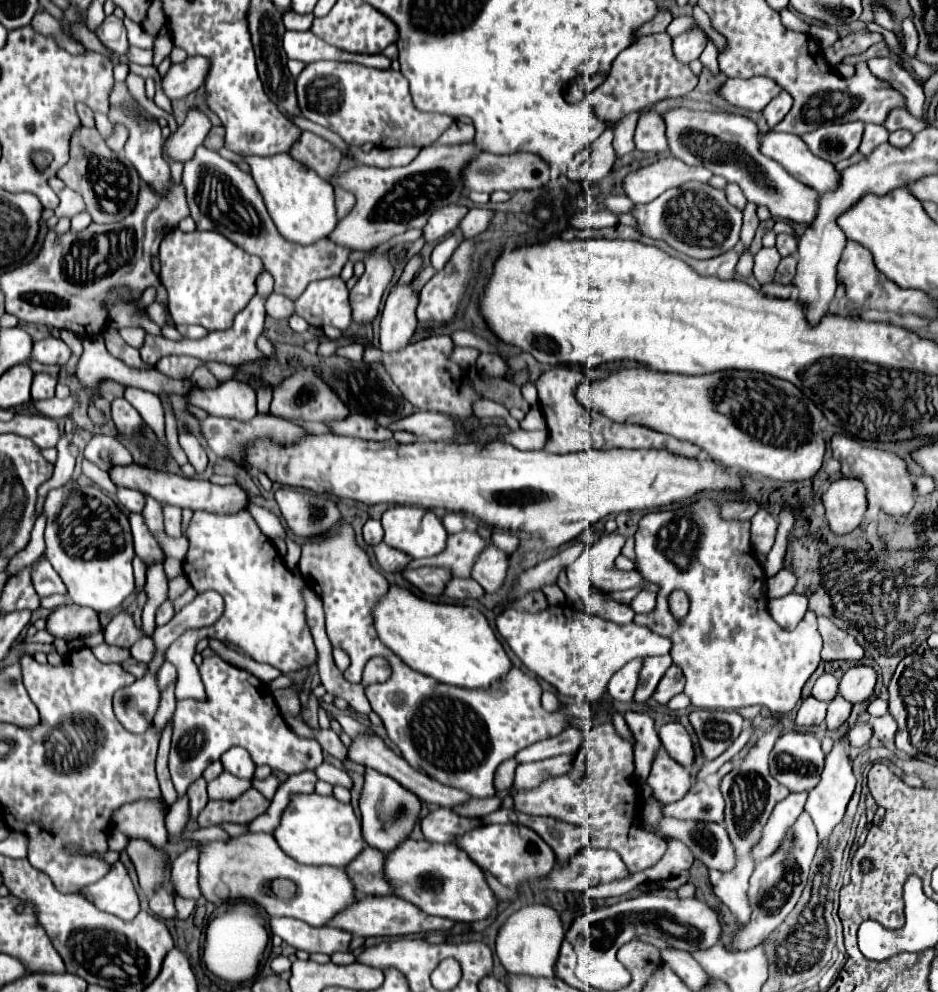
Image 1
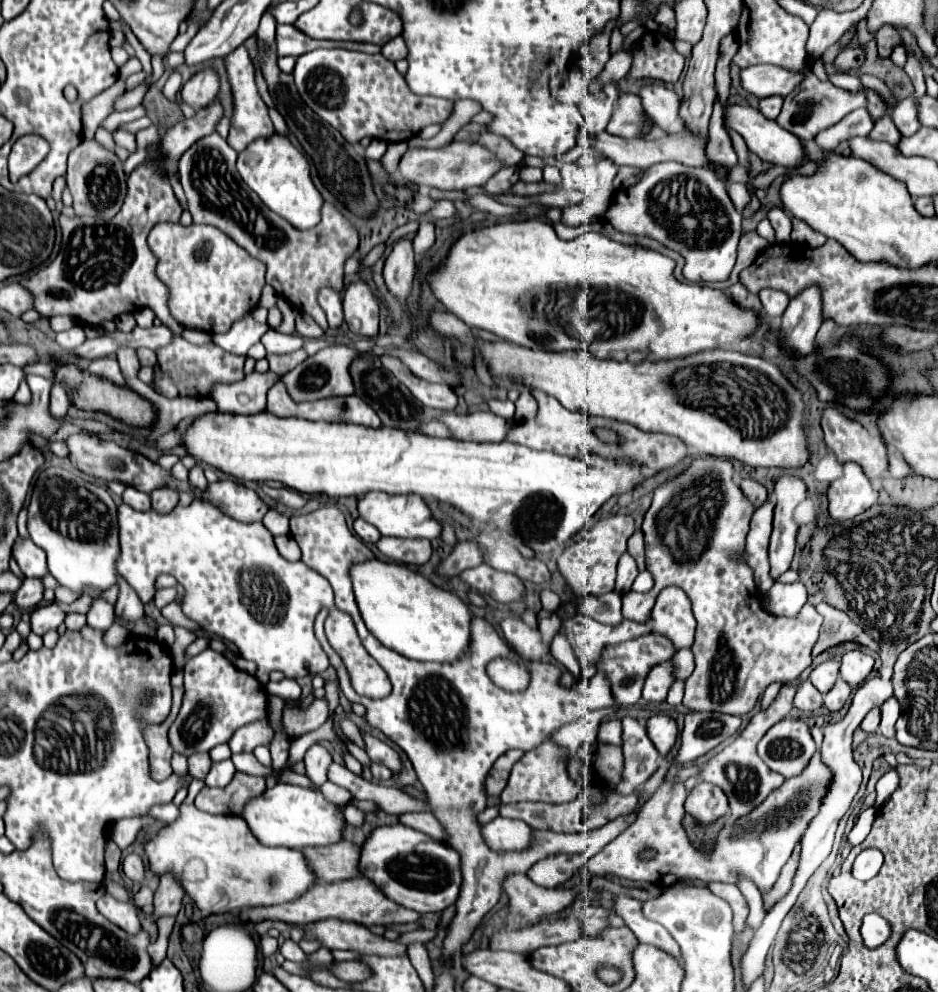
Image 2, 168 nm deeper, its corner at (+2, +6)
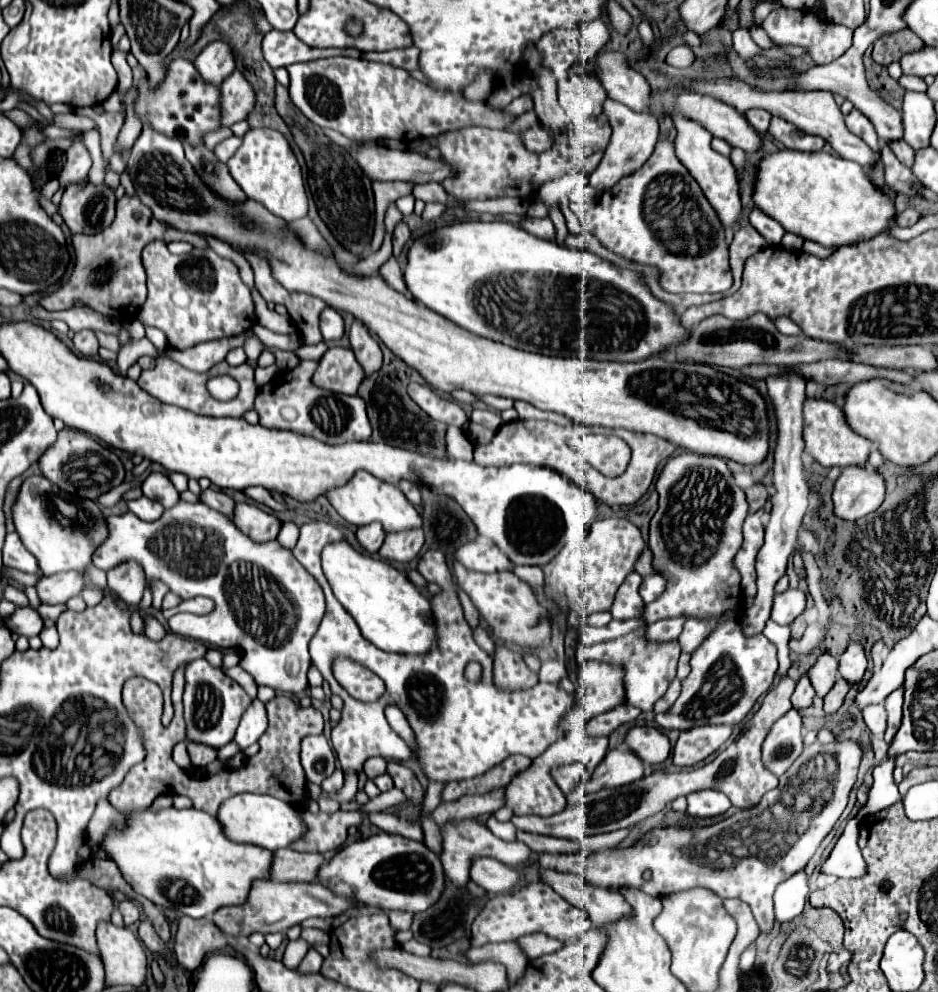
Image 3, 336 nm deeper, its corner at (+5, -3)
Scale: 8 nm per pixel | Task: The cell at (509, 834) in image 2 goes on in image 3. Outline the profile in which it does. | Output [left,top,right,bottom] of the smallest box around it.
[487,816,517,840]

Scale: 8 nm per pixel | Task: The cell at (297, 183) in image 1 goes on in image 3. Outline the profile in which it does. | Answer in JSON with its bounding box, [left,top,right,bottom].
[227,128,307,222]

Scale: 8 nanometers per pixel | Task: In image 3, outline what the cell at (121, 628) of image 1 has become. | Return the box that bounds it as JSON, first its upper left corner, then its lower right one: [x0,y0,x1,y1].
[107,560,147,606]

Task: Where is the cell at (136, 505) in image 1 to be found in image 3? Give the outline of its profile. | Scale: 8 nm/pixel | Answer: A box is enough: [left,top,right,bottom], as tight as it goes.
[129,496,165,522]

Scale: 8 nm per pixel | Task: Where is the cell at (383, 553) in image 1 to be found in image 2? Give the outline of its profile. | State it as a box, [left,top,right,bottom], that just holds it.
[376,537,430,565]

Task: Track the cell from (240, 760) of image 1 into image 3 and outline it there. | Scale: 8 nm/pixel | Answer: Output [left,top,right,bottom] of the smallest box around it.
[235,698,267,750]

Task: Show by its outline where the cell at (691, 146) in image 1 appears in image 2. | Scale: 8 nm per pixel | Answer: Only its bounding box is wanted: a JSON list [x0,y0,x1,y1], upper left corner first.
[640,85,686,135]

